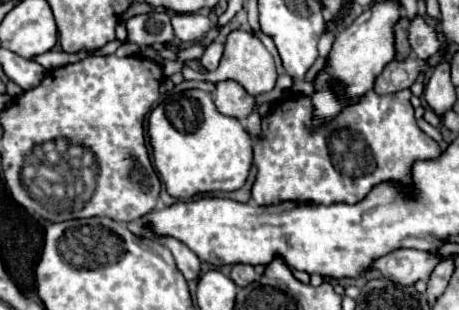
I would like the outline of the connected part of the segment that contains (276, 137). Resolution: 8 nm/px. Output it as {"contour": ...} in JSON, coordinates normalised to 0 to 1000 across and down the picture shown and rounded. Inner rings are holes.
{"contour":[[[804,290],[778,335],[756,342],[734,381],[717,400],[699,406],[695,419],[678,419],[678,316],[673,310],[630,310],[608,323],[595,355],[573,374],[569,394],[569,439],[551,465],[551,523],[560,535],[560,574],[547,613],[551,652],[564,665],[590,665],[612,652],[678,652],[678,658],[778,658],[791,645],[817,600],[834,587],[865,587],[878,600],[878,626],[895,626],[900,581],[895,542],[904,516],[948,516],[961,503],[956,465],[935,445],[913,406],[900,374],[900,342],[891,329],[895,297],[874,290],[843,310],[821,310]],[[734,439],[734,477],[747,471],[747,561],[725,535],[721,510],[721,445]]]}

